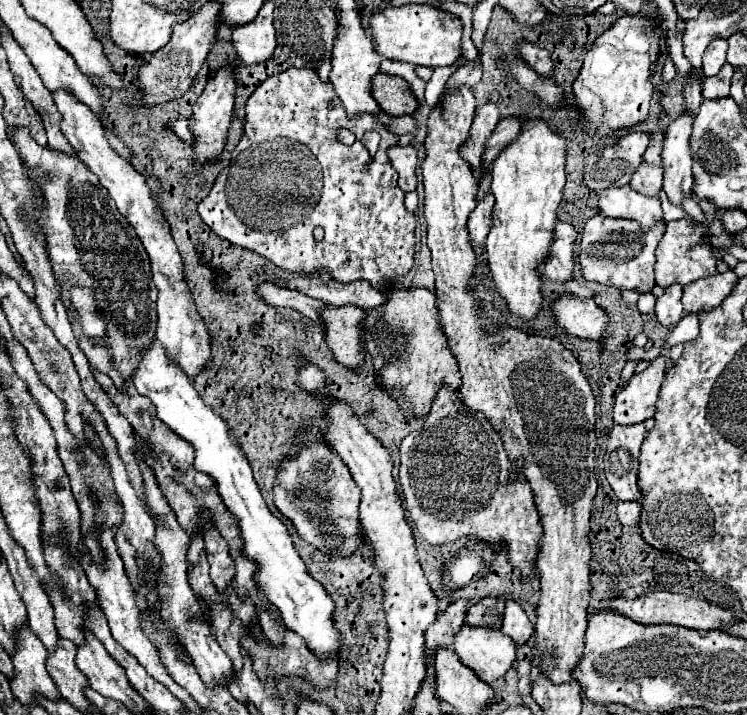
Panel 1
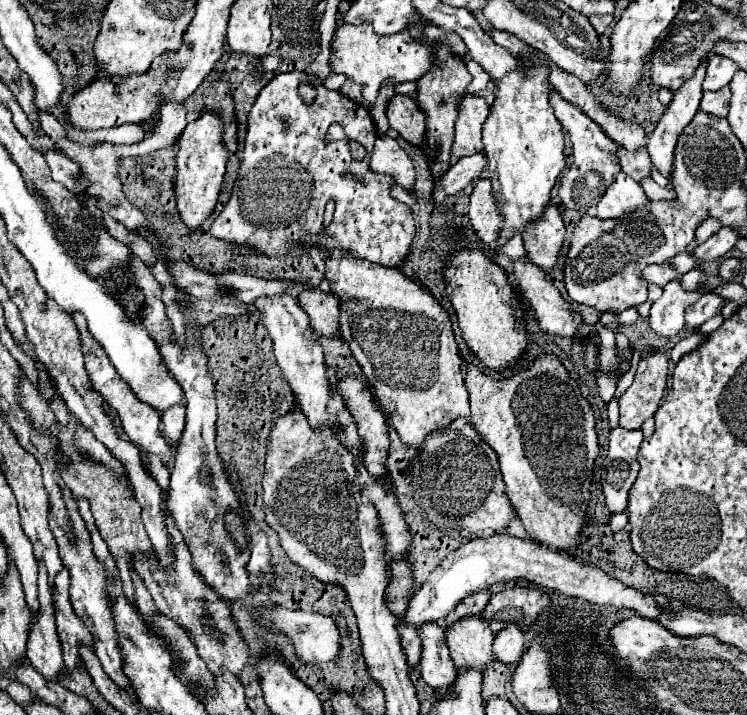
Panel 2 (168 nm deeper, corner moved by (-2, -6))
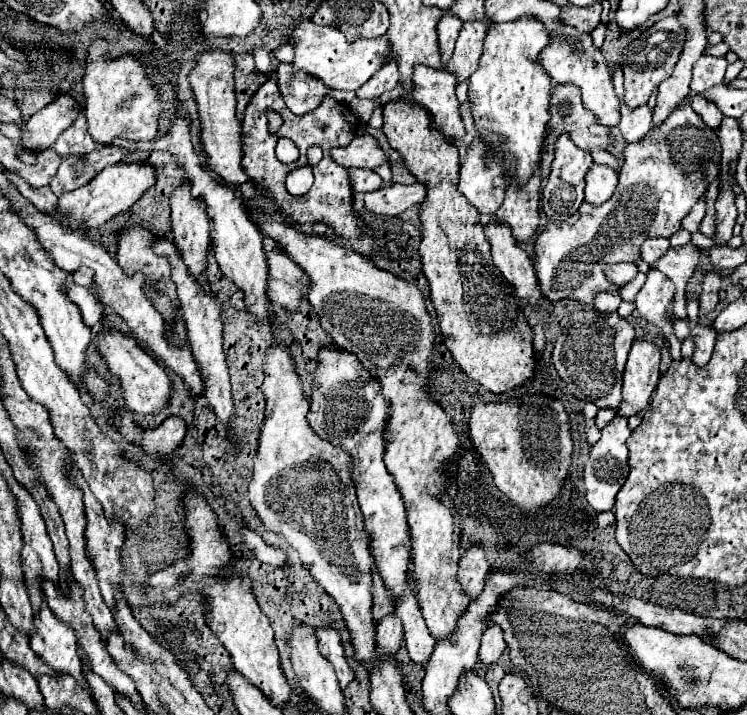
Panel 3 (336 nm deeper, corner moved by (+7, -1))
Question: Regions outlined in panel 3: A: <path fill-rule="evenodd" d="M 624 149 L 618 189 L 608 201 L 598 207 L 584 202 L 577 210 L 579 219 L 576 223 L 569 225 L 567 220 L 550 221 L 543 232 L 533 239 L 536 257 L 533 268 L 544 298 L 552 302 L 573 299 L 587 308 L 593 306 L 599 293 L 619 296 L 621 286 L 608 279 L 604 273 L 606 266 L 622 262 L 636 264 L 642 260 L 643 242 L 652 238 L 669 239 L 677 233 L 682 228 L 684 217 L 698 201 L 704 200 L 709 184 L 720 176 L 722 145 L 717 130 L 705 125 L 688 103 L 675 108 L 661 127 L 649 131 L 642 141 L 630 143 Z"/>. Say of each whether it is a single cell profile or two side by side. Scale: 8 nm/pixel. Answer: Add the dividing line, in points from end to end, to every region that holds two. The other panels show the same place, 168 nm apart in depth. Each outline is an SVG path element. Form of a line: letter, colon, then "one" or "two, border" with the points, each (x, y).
A: one

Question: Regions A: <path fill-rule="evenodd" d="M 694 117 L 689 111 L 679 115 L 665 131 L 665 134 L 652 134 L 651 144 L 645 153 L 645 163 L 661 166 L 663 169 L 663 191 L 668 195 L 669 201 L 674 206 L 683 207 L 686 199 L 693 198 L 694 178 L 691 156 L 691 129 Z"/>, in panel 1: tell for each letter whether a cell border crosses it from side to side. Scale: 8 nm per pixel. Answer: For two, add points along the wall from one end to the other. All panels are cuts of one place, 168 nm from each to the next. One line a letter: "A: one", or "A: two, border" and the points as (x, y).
A: two, border (665, 134), (662, 139), (661, 165)

